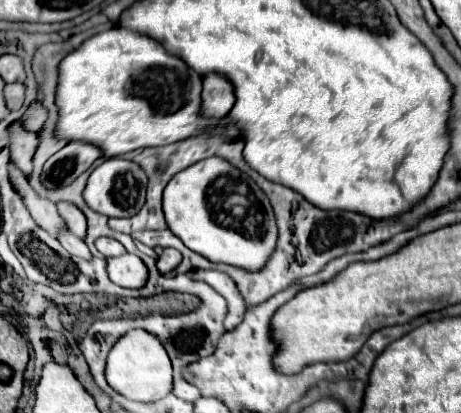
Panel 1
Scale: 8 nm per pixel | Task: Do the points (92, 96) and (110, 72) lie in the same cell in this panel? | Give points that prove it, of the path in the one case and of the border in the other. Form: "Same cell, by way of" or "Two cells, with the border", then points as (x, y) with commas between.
Same cell, by way of (97, 82)

